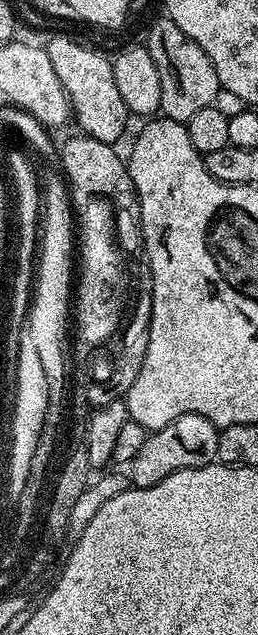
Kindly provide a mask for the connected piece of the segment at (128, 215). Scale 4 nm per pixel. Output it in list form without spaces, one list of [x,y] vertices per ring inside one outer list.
[[[82,132],[76,133],[76,138],[71,138],[58,151],[57,158],[63,161],[62,173],[69,183],[72,191],[80,190],[83,196],[98,196],[107,199],[114,209],[118,211],[117,218],[117,243],[124,255],[140,253],[143,250],[143,225],[139,223],[139,197],[135,191],[135,185],[131,179],[131,173],[127,171],[127,163],[124,155],[115,151],[116,147],[110,142],[102,142],[96,138],[90,138]]]

